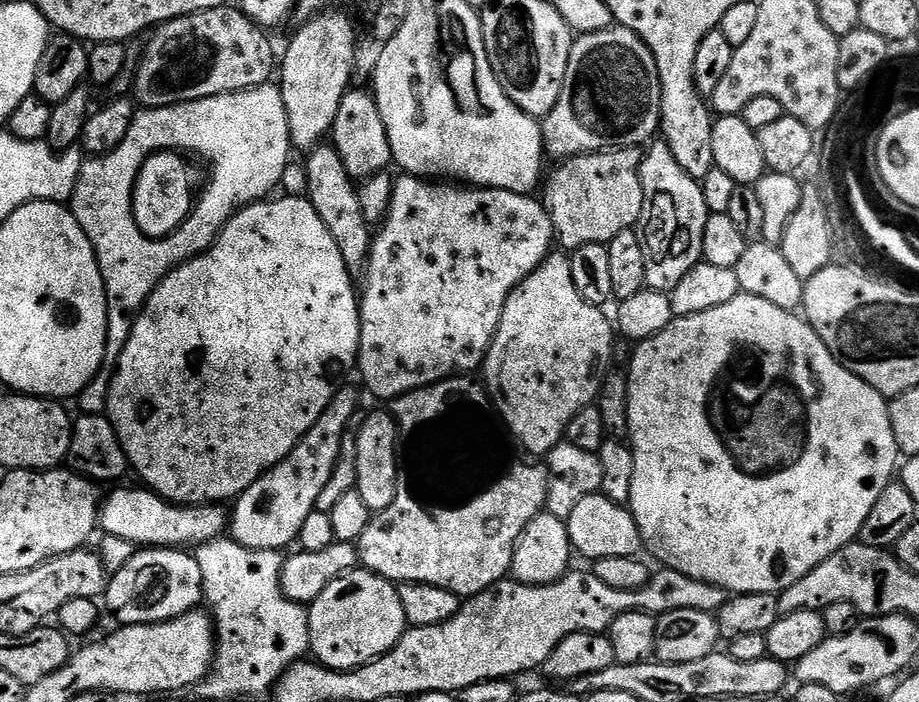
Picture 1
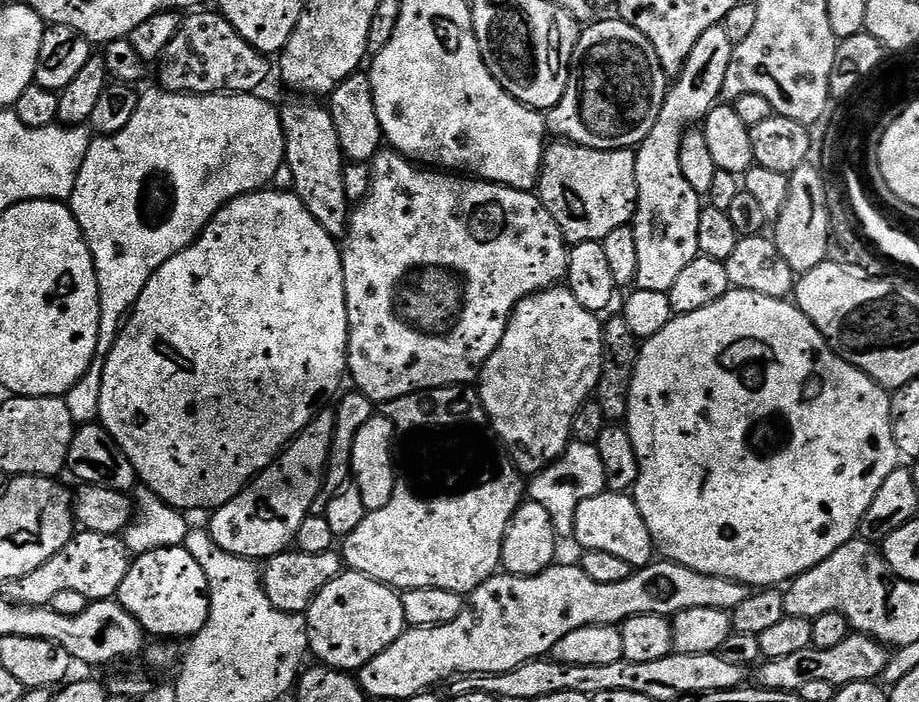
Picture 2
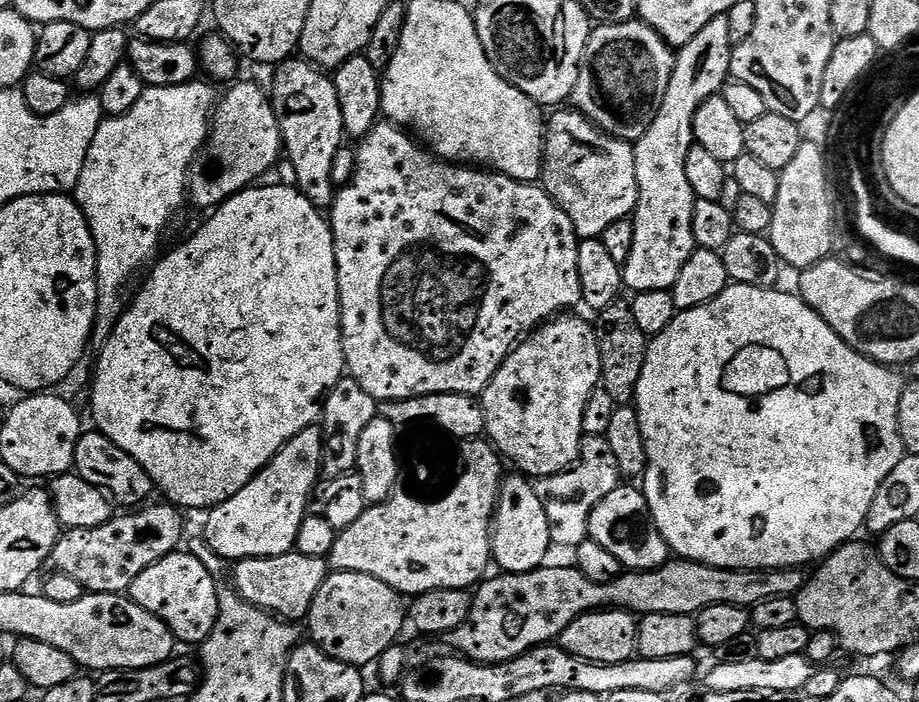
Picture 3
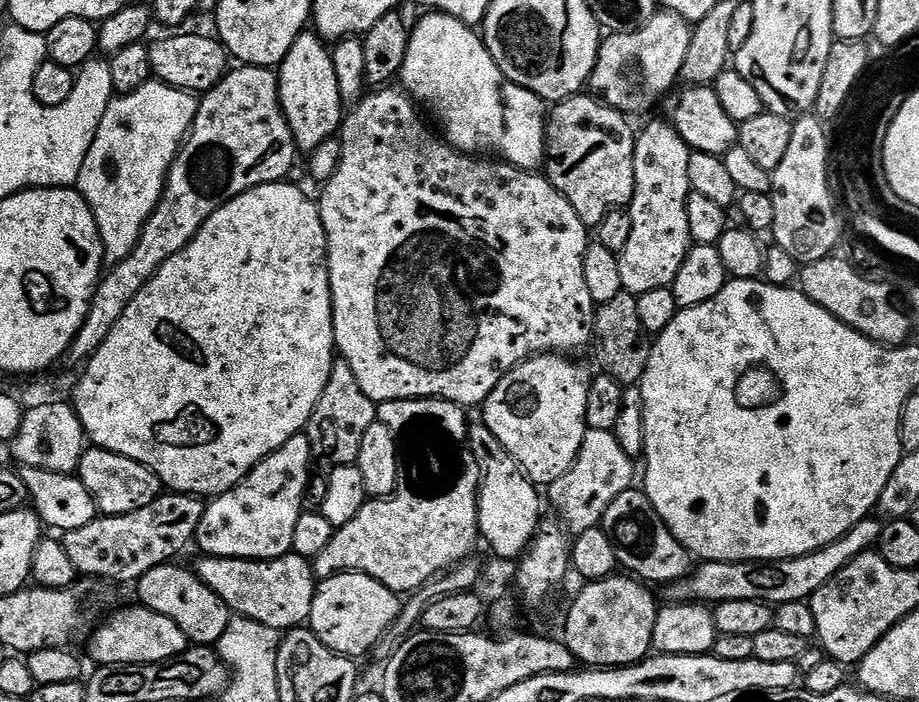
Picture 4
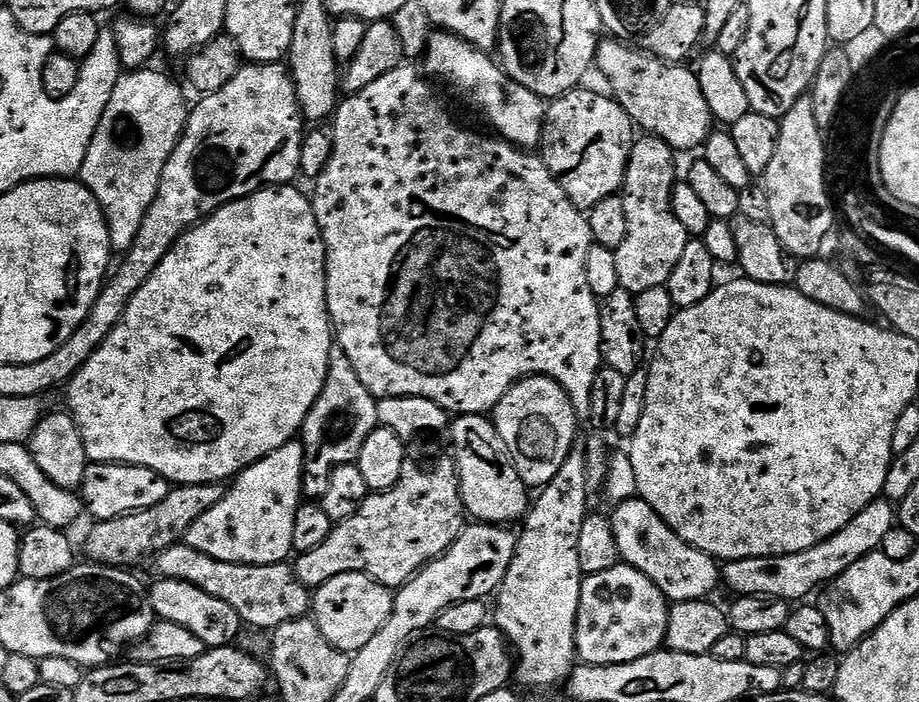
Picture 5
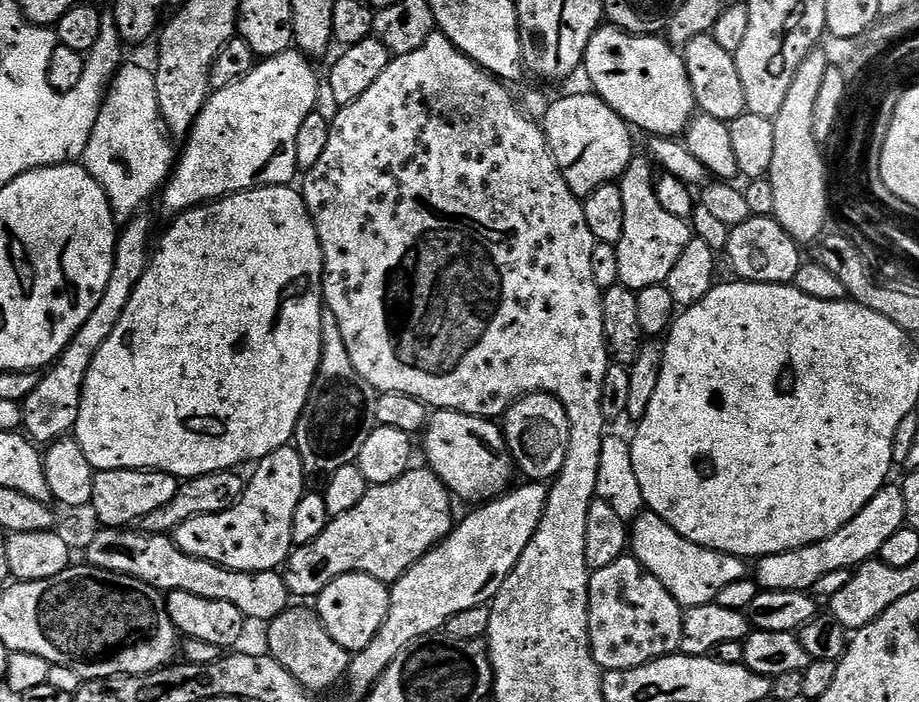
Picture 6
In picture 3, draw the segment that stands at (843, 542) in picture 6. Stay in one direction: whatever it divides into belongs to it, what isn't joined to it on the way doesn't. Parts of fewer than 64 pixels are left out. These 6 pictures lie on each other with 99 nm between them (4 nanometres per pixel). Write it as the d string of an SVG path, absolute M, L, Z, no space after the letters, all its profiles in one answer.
M679 558L669 559L668 563L660 568L655 568L649 572L625 571L619 578L609 584L591 584L575 566L568 568L551 568L545 566L537 568L535 572L527 572L526 574L496 574L496 577L485 579L483 583L475 589L472 597L472 609L466 618L466 622L462 622L462 626L458 626L450 633L450 641L452 640L453 649L458 650L459 655L468 657L469 660L477 660L480 664L501 664L507 660L518 658L524 652L528 652L532 648L536 648L539 644L551 644L559 637L560 633L566 630L566 626L570 626L570 622L574 622L579 616L583 616L585 612L599 610L602 608L627 608L633 614L640 616L649 616L650 614L682 614L683 616L695 617L704 608L709 608L715 604L729 604L730 606L738 606L739 608L751 609L752 605L758 602L766 602L766 598L778 598L779 596L795 597L800 587L804 585L806 576L799 568L764 568L761 572L751 572L750 570L738 570L737 568L715 568L709 564L699 564L693 560L681 560Z

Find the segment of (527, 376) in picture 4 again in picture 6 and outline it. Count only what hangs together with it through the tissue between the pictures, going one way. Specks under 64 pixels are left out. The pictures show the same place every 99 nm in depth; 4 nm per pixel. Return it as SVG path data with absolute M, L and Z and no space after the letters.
M547 392L521 395L502 417L504 440L512 454L515 467L525 472L532 482L548 482L559 476L570 438L570 422L562 402Z

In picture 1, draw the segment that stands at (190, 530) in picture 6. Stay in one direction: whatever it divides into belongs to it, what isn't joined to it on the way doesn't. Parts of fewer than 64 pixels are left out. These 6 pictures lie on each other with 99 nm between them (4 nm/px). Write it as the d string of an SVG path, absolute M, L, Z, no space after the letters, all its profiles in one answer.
M337 387L330 406L326 406L322 418L318 418L318 422L314 422L312 429L296 443L292 455L275 464L269 472L258 478L258 482L251 484L244 493L236 497L234 501L236 509L231 509L230 512L231 539L244 547L249 547L250 550L272 551L284 550L287 544L295 545L299 541L300 531L306 518L310 518L310 514L316 511L318 494L322 494L326 482L330 482L330 474L334 474L334 466L338 462L338 454L342 446L342 434L346 434L346 430L357 419L356 407L359 404L360 396L354 389Z

